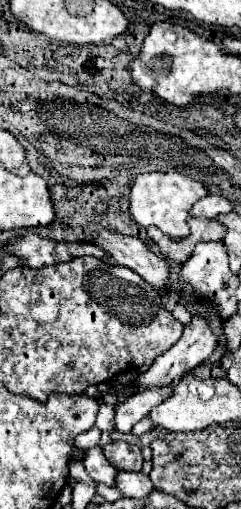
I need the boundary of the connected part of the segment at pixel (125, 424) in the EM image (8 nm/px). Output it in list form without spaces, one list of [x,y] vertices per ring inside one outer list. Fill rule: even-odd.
[[[162,387],[162,389],[152,389],[152,391],[142,391],[136,395],[130,395],[124,403],[114,405],[114,431],[128,435],[134,427],[134,423],[138,423],[142,417],[146,417],[146,413],[158,405],[160,401],[164,401],[170,395],[170,387]]]

